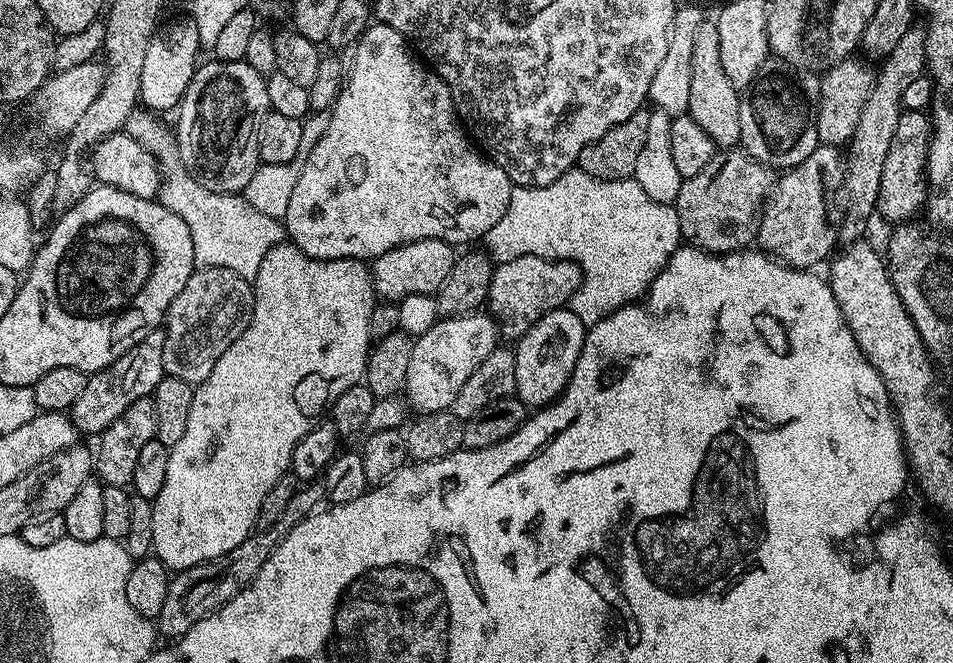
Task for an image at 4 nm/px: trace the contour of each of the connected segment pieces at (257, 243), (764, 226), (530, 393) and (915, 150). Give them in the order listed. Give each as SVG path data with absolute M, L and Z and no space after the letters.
M137 110L127 122L126 131L146 150L150 150L160 162L163 173L158 202L166 206L186 226L190 226L190 238L194 242L194 258L201 268L225 268L234 270L243 280L255 281L262 258L270 254L274 246L283 245L286 229L279 219L267 216L255 209L243 195L234 192L215 192L202 186L186 170L176 149L176 137L163 124L159 115L148 110Z
M821 146L810 154L810 158L806 158L806 162L787 169L781 175L784 177L773 183L756 229L756 240L763 251L776 257L781 264L805 270L815 269L815 264L822 263L824 259L825 263L833 255L838 244L838 228L835 223L832 225L832 216L828 213L828 192L824 187L841 168L841 149Z
M565 306L538 318L526 334L515 341L516 353L516 396L529 409L543 408L557 400L574 374L578 354L584 345L586 326Z
M901 111L894 130L894 142L882 166L882 182L878 190L875 211L891 222L908 222L926 204L926 173L928 171L928 141L932 136L932 122L927 111Z

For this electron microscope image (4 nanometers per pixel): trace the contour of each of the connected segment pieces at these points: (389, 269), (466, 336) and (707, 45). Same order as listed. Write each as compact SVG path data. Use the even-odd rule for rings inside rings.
M438 238L406 242L394 250L386 250L386 254L371 261L372 289L384 302L398 302L410 294L431 296L440 289L442 282L446 282L457 255L457 249L453 245Z
M484 310L467 312L465 316L445 316L437 320L434 326L430 326L430 330L426 330L426 334L415 337L412 342L410 367L406 369L403 390L409 409L416 414L449 411L454 398L458 398L458 390L462 390L463 384L466 383L466 378L470 378L470 374L474 374L474 370L478 370L478 366L486 362L486 358L490 358L501 340L500 325Z
M706 18L698 26L698 35L694 37L694 55L690 58L690 106L687 115L692 116L694 122L698 122L702 130L706 130L706 134L710 134L717 149L732 150L739 145L740 98L741 93L730 82L730 78L726 78L726 70L722 70L722 57L718 54L718 26L715 19Z

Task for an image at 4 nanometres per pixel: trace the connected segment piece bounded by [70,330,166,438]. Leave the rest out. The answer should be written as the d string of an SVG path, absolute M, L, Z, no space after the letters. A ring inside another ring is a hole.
M157 330L146 334L142 342L138 342L126 354L122 354L110 366L106 366L100 372L89 375L86 386L82 389L82 394L74 401L74 406L70 410L72 424L79 433L84 432L92 438L99 437L101 432L106 431L110 422L122 414L138 398L151 396L153 390L158 386L158 382L164 375L164 363L162 362L162 350L166 346L166 338L163 331Z

